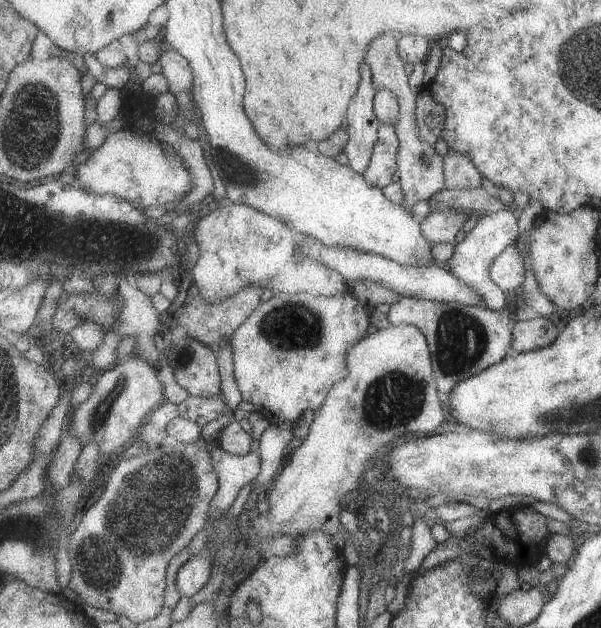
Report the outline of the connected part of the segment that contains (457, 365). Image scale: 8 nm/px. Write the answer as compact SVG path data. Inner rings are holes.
M403 296L391 305L387 317L395 326L403 323L418 326L428 337L433 374L441 388L440 396L445 406L449 406L447 411L450 410L452 390L461 381L483 372L507 357L507 350L513 346L513 329L517 322L516 316L508 309L493 310L485 303L464 305Z

